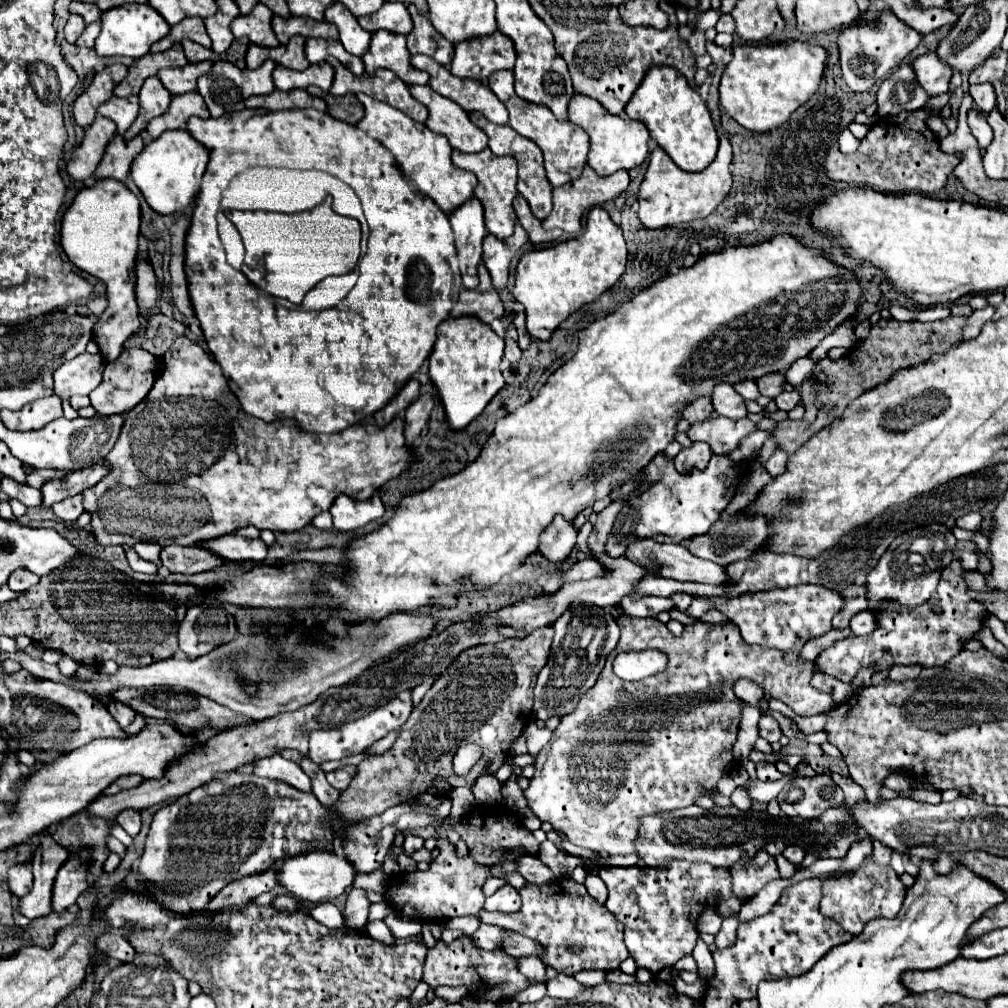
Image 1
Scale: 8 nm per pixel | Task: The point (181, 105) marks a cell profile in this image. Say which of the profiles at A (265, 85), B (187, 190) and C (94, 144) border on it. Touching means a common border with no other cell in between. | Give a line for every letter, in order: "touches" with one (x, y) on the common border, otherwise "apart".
A: touches (204, 102)
B: touches (167, 131)
C: apart

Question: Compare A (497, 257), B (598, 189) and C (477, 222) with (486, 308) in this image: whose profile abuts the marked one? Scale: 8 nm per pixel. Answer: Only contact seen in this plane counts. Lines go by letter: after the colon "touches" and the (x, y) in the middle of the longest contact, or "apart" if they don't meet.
A: touches (490, 278)
B: apart
C: touches (478, 279)

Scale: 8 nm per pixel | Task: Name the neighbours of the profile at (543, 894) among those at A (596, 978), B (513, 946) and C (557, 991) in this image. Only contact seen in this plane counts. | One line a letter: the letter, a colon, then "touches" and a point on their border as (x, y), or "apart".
A: touches (589, 969)
B: touches (531, 938)
C: touches (565, 974)

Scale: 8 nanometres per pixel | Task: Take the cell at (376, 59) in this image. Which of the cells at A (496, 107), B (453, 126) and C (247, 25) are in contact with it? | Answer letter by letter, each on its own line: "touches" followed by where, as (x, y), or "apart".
A: touches (420, 69)
B: touches (418, 84)
C: apart

